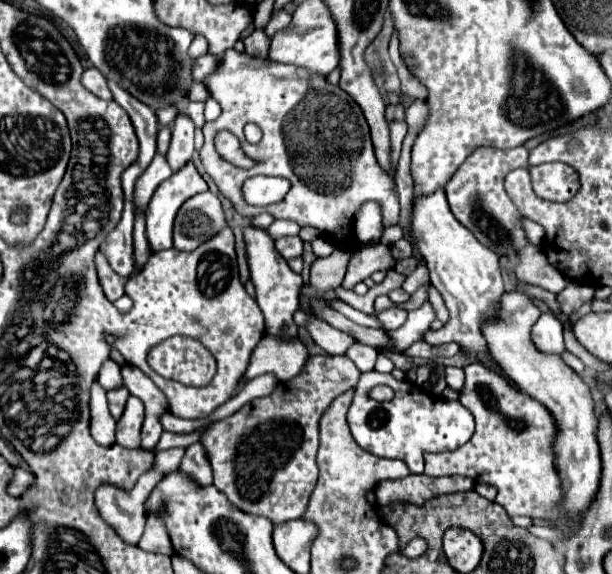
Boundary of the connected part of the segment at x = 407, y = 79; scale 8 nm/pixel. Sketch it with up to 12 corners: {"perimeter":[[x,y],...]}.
{"perimeter":[[397,29],[389,55],[400,78],[403,95],[426,99],[427,88],[410,73],[399,53]]}

